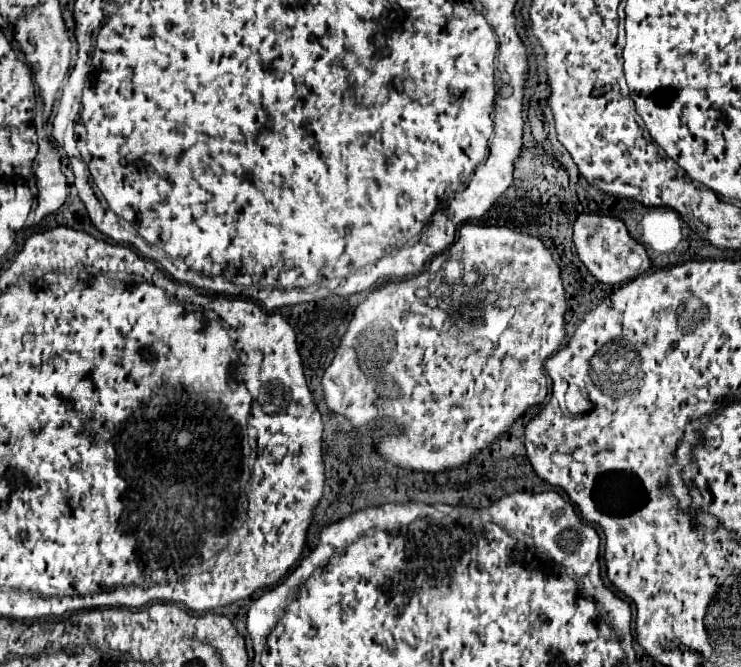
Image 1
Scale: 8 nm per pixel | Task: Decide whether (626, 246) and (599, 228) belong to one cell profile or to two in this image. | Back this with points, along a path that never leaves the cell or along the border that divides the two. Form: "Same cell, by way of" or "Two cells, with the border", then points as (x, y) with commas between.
Same cell, by way of (611, 243)

